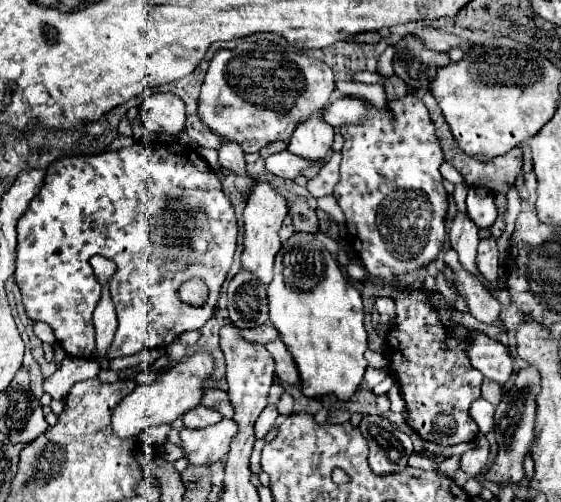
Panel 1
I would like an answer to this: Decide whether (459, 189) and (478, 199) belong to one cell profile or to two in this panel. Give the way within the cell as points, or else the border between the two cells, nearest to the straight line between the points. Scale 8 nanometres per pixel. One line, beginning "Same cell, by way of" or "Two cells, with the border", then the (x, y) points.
Two cells, with the border (466, 215), (466, 203), (467, 196), (469, 194), (469, 187)

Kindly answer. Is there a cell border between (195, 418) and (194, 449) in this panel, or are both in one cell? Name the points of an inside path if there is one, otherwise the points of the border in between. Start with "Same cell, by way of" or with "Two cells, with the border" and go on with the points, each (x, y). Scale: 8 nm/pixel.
Two cells, with the border (184, 427), (192, 429), (203, 429), (207, 428), (207, 426), (217, 424), (217, 422), (220, 422), (224, 417)

